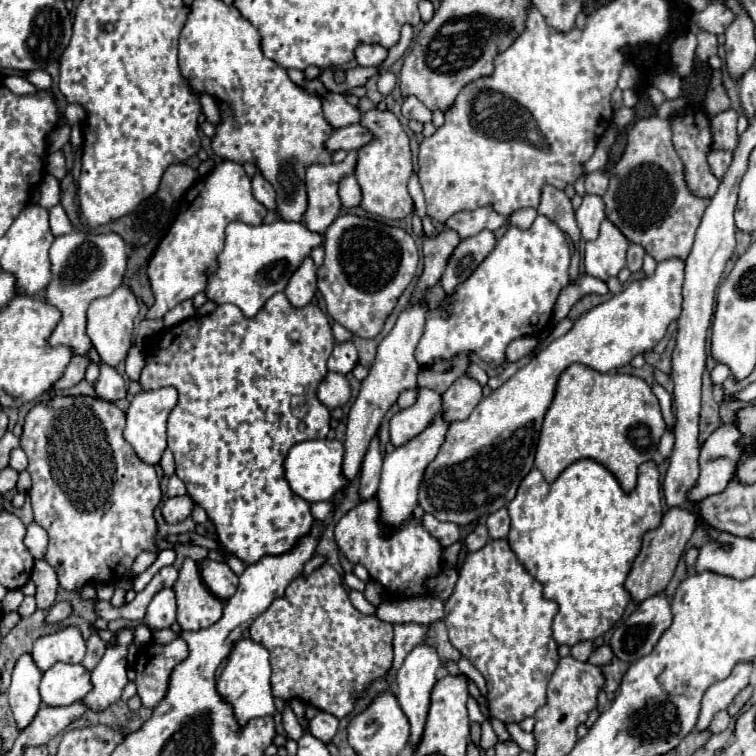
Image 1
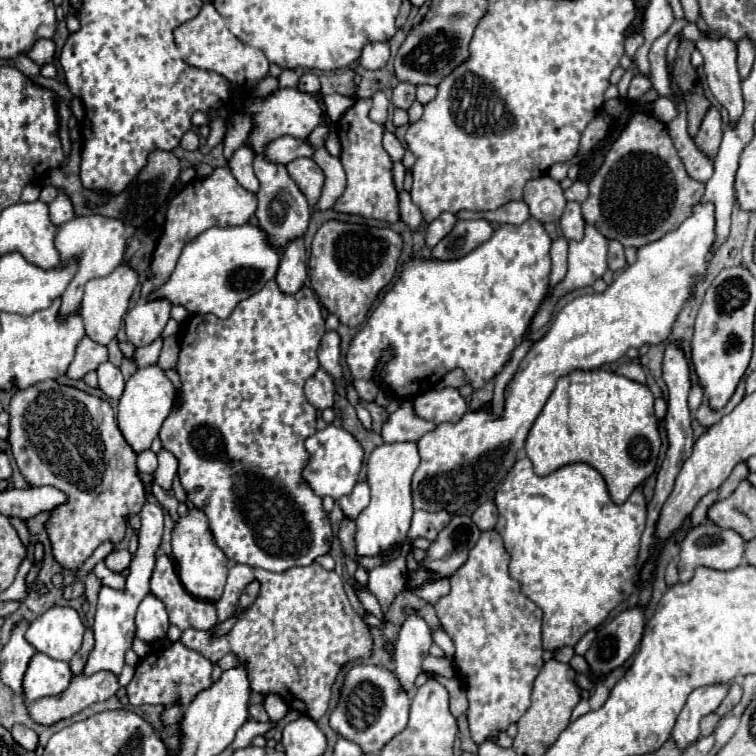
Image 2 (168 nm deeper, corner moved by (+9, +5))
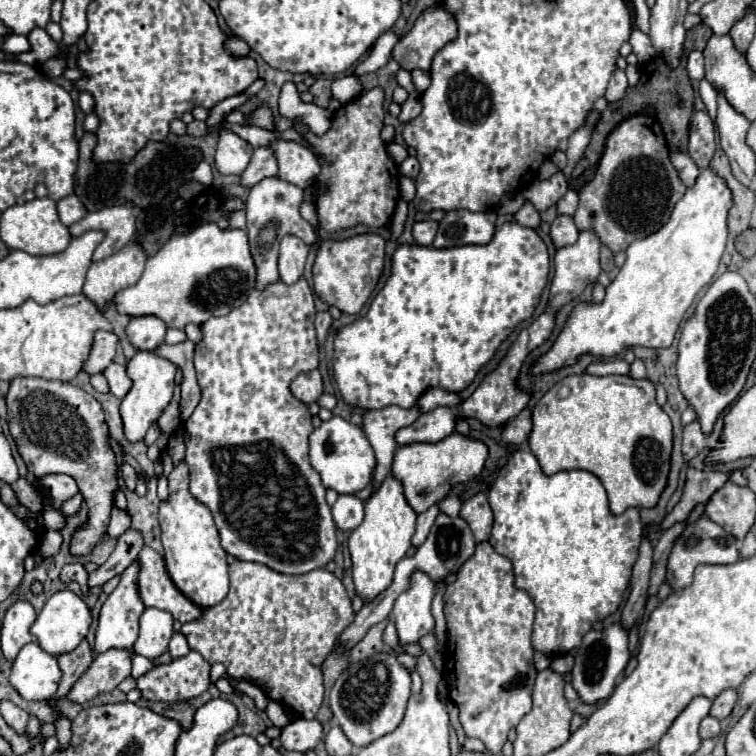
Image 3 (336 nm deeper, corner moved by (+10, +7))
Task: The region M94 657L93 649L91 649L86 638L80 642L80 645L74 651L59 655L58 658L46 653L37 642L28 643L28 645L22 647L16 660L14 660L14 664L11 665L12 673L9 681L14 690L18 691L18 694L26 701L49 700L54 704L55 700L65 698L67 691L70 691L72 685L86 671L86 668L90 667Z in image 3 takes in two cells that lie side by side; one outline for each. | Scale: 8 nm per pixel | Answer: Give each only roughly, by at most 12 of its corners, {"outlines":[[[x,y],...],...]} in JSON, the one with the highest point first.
{"outlines":[[[86,638],[74,651],[59,655],[63,675],[56,695],[65,698],[94,657]],[[37,642],[22,647],[9,681],[26,701],[54,698],[63,673]]]}

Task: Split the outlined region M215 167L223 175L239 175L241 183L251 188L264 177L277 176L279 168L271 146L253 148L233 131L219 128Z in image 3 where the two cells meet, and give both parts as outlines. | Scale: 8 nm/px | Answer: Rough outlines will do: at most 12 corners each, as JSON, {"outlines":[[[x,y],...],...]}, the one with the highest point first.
{"outlines":[[[219,128],[215,167],[223,175],[248,168],[253,147]],[[271,146],[253,148],[241,183],[251,188],[264,177],[277,176]]]}

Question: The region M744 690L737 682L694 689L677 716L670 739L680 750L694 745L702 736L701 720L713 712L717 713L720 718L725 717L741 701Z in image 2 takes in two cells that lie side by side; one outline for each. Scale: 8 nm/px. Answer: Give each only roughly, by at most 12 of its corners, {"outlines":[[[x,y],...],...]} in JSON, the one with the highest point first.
{"outlines":[[[730,683],[717,713],[725,717],[741,701],[745,689]],[[730,684],[691,692],[671,730],[684,750],[702,736],[701,720],[719,708]]]}

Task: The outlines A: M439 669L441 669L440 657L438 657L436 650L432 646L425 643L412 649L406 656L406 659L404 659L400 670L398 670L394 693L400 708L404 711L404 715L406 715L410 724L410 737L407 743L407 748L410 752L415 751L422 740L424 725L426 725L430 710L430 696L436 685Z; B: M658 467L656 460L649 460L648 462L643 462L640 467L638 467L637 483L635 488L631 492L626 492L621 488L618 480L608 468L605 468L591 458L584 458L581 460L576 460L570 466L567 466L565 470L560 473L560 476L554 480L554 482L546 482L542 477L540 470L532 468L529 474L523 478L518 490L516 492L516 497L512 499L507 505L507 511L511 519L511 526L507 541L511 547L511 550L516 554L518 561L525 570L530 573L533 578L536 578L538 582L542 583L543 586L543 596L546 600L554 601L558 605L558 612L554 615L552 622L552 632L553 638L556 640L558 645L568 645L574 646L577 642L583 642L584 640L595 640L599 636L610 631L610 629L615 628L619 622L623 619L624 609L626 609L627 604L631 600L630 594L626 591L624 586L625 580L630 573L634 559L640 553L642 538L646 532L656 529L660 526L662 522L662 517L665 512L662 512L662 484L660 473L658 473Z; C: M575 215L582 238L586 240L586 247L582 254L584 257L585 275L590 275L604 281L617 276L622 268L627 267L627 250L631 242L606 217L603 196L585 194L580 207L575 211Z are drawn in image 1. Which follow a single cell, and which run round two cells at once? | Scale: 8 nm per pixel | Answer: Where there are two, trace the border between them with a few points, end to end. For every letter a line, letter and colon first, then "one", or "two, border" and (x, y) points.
A: one
B: one
C: two, border (606, 217), (599, 226), (598, 234), (593, 239), (586, 241)

